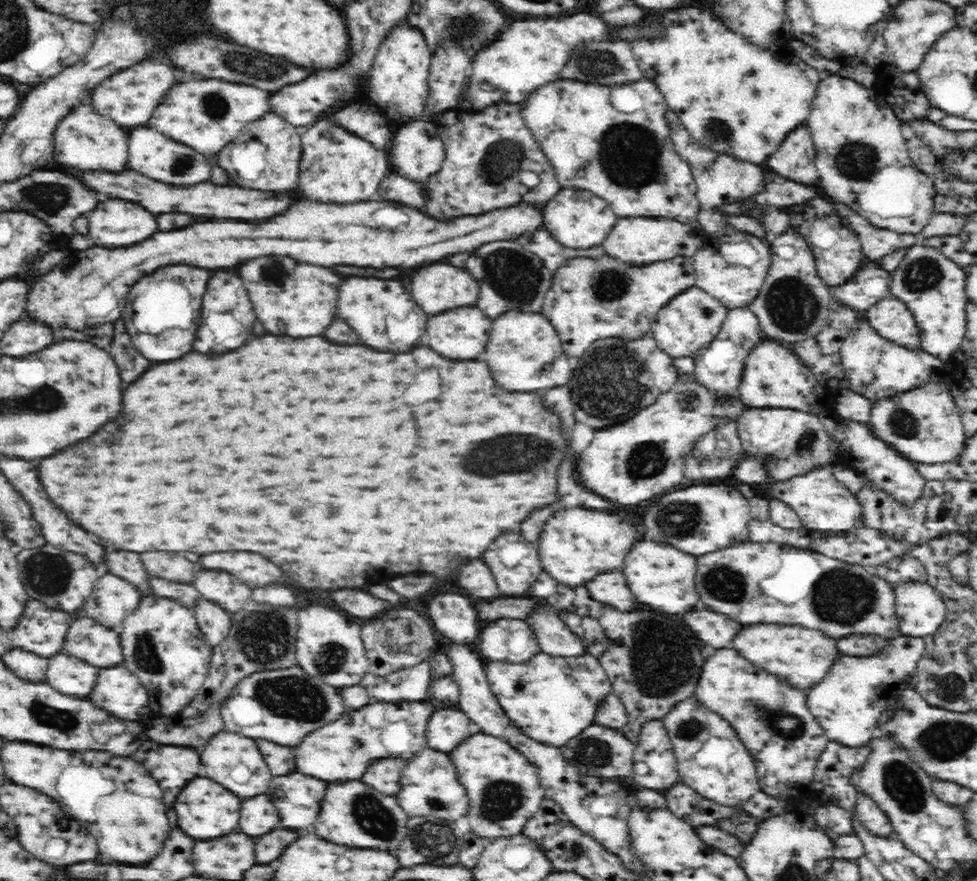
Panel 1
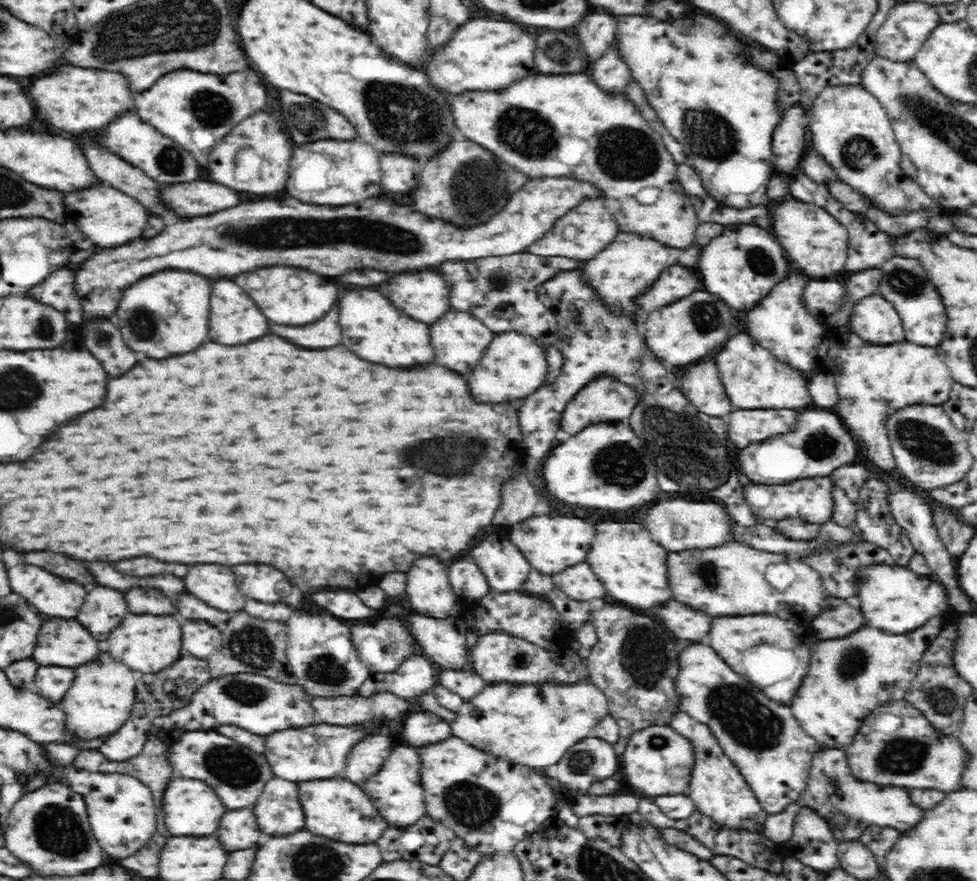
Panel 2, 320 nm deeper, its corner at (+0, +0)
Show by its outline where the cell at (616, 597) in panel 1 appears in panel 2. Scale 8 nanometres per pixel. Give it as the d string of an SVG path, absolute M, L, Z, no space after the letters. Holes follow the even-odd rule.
M578 564L570 570L562 570L562 574L552 576L556 586L560 586L572 600L594 600L594 598L610 598L610 592L594 574L590 564Z

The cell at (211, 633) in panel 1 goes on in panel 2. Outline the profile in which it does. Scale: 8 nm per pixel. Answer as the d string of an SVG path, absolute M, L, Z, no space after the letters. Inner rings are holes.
M190 620L184 624L184 648L198 658L206 660L216 648L221 649L220 640L222 634L216 626L198 620Z

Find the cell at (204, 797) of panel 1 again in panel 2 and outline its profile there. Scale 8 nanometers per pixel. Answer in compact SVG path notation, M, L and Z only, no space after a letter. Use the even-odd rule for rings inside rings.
M172 778L170 786L166 788L168 790L164 798L164 812L166 812L164 820L174 836L210 836L218 830L226 806L222 804L212 786L190 778Z

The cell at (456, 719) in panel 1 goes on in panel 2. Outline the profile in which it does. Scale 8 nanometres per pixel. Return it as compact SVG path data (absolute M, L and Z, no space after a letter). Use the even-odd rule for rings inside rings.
M432 712L412 714L412 716L408 716L408 720L404 724L404 738L412 746L438 744L450 736L453 736L450 724Z

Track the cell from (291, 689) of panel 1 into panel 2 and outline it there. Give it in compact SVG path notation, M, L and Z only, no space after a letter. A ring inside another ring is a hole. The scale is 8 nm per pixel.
M238 673L225 677L212 678L198 690L192 702L168 716L154 719L152 732L158 734L164 742L172 742L186 732L212 730L220 726L238 726L258 736L270 736L288 728L302 728L319 722L313 698L304 686L278 682L267 676Z

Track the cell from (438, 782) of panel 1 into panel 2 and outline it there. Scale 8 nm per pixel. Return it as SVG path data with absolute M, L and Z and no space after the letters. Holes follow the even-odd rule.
M400 746L394 748L386 760L385 766L380 768L378 774L368 778L362 789L366 789L374 803L378 805L382 815L386 817L389 826L408 827L416 824L419 818L427 816L426 814L426 789L422 783L421 754L417 748L408 748Z

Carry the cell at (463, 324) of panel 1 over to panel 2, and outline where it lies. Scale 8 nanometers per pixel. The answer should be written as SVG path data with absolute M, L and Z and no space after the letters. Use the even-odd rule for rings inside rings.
M458 312L458 314L446 314L446 318L438 320L430 334L432 334L432 346L436 348L438 352L438 358L436 360L438 364L444 364L452 370L458 370L458 372L466 372L466 370L472 370L478 366L482 354L485 353L486 348L497 335L490 327L487 327L479 318L476 318L473 314L466 314L466 312Z

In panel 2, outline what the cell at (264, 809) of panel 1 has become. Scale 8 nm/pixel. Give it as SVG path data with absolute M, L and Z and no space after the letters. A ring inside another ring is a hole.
M248 808L226 812L222 826L218 828L218 838L228 850L250 848L260 838L260 828L254 812Z

